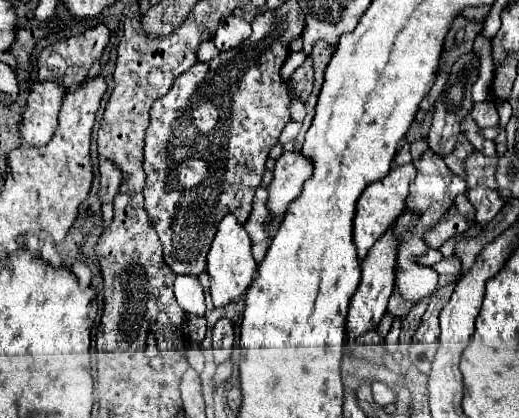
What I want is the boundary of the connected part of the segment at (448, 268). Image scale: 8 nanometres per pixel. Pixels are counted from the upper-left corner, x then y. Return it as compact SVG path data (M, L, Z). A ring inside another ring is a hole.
M451 256L451 258L445 258L445 260L441 260L439 264L435 264L433 270L435 270L437 274L453 274L453 276L455 276L455 274L461 270L461 262L459 262L457 256Z

